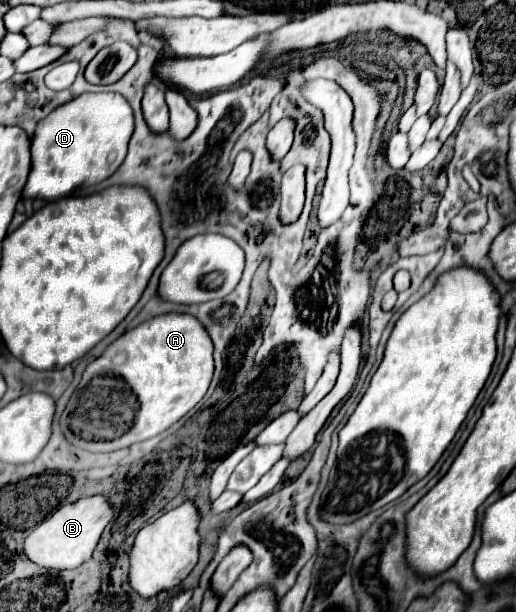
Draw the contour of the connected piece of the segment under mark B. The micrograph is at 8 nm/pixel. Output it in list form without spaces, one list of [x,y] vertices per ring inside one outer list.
[[[93,495],[69,505],[61,505],[57,511],[53,511],[47,519],[43,519],[31,529],[31,533],[23,543],[23,553],[31,563],[47,571],[75,569],[91,559],[99,535],[103,533],[105,525],[111,519],[113,519],[113,507],[101,495]]]

